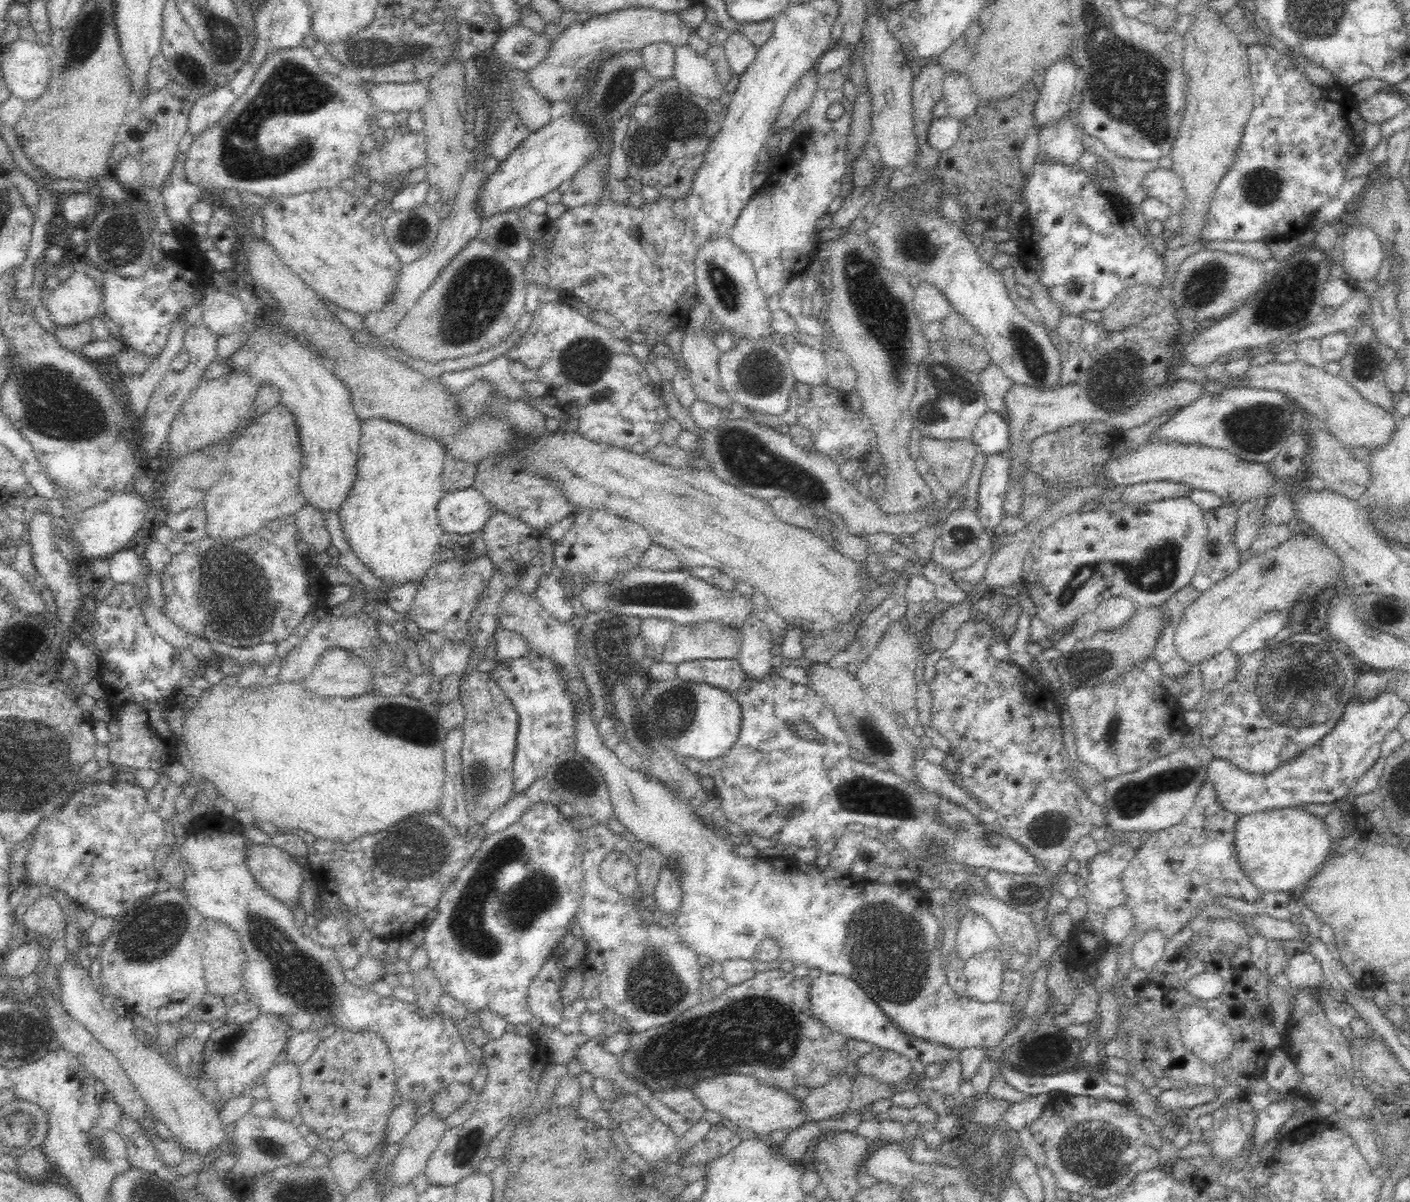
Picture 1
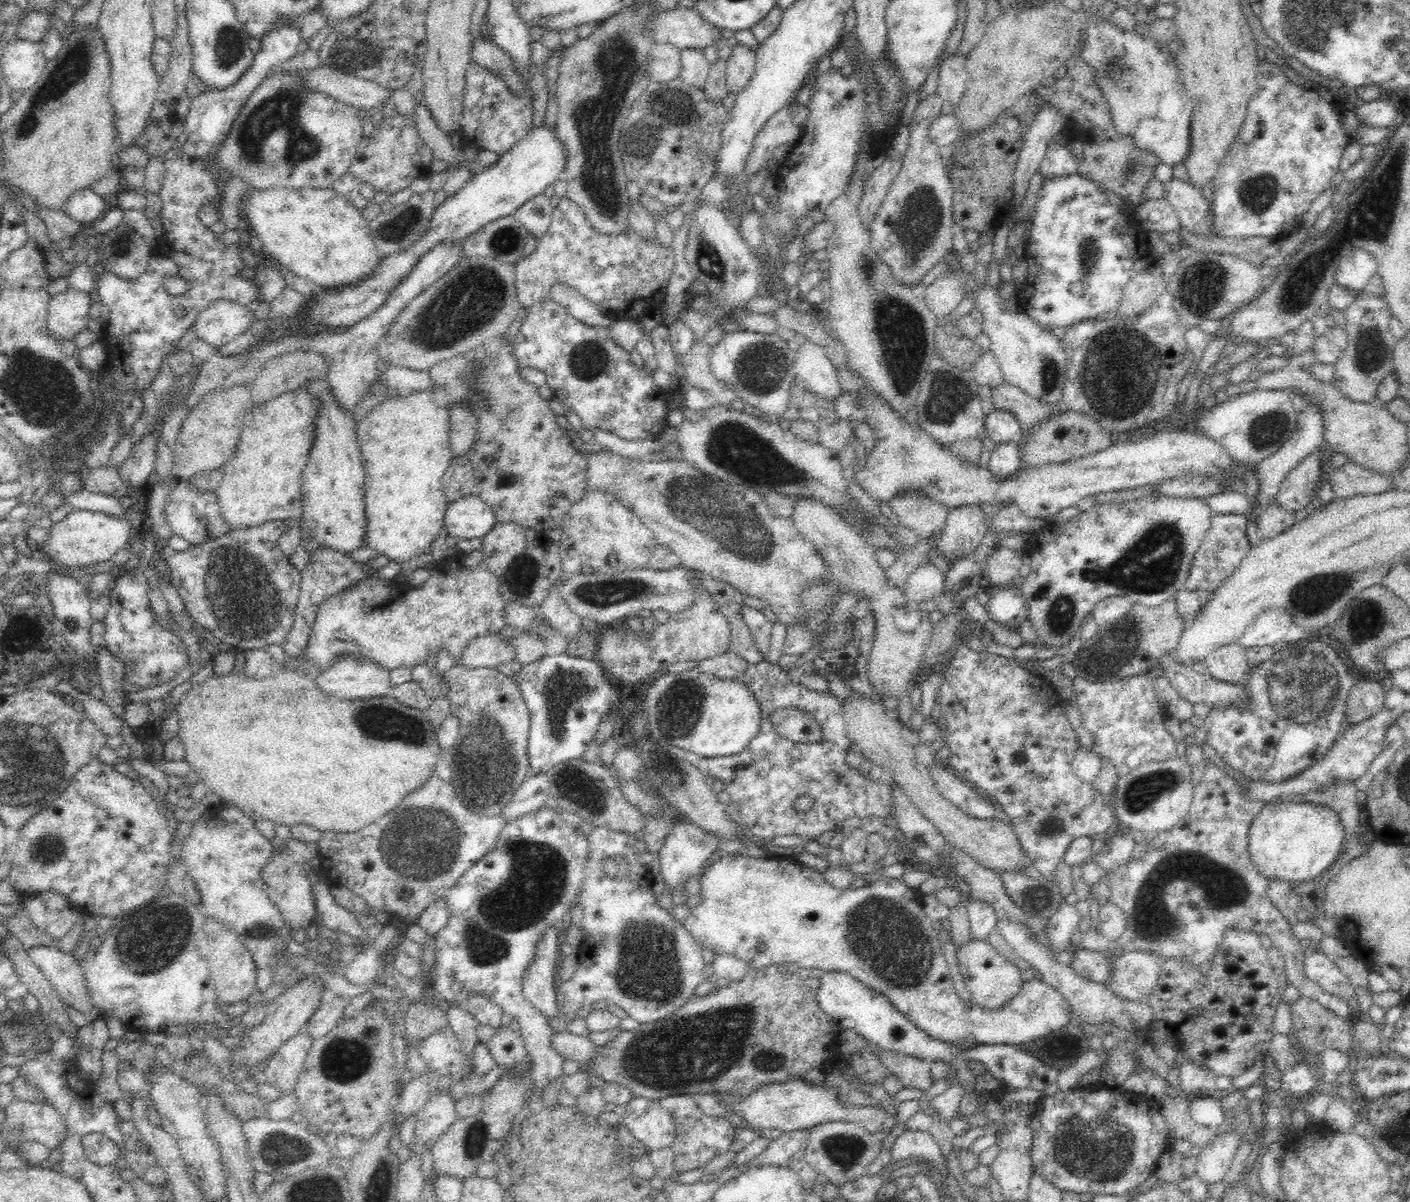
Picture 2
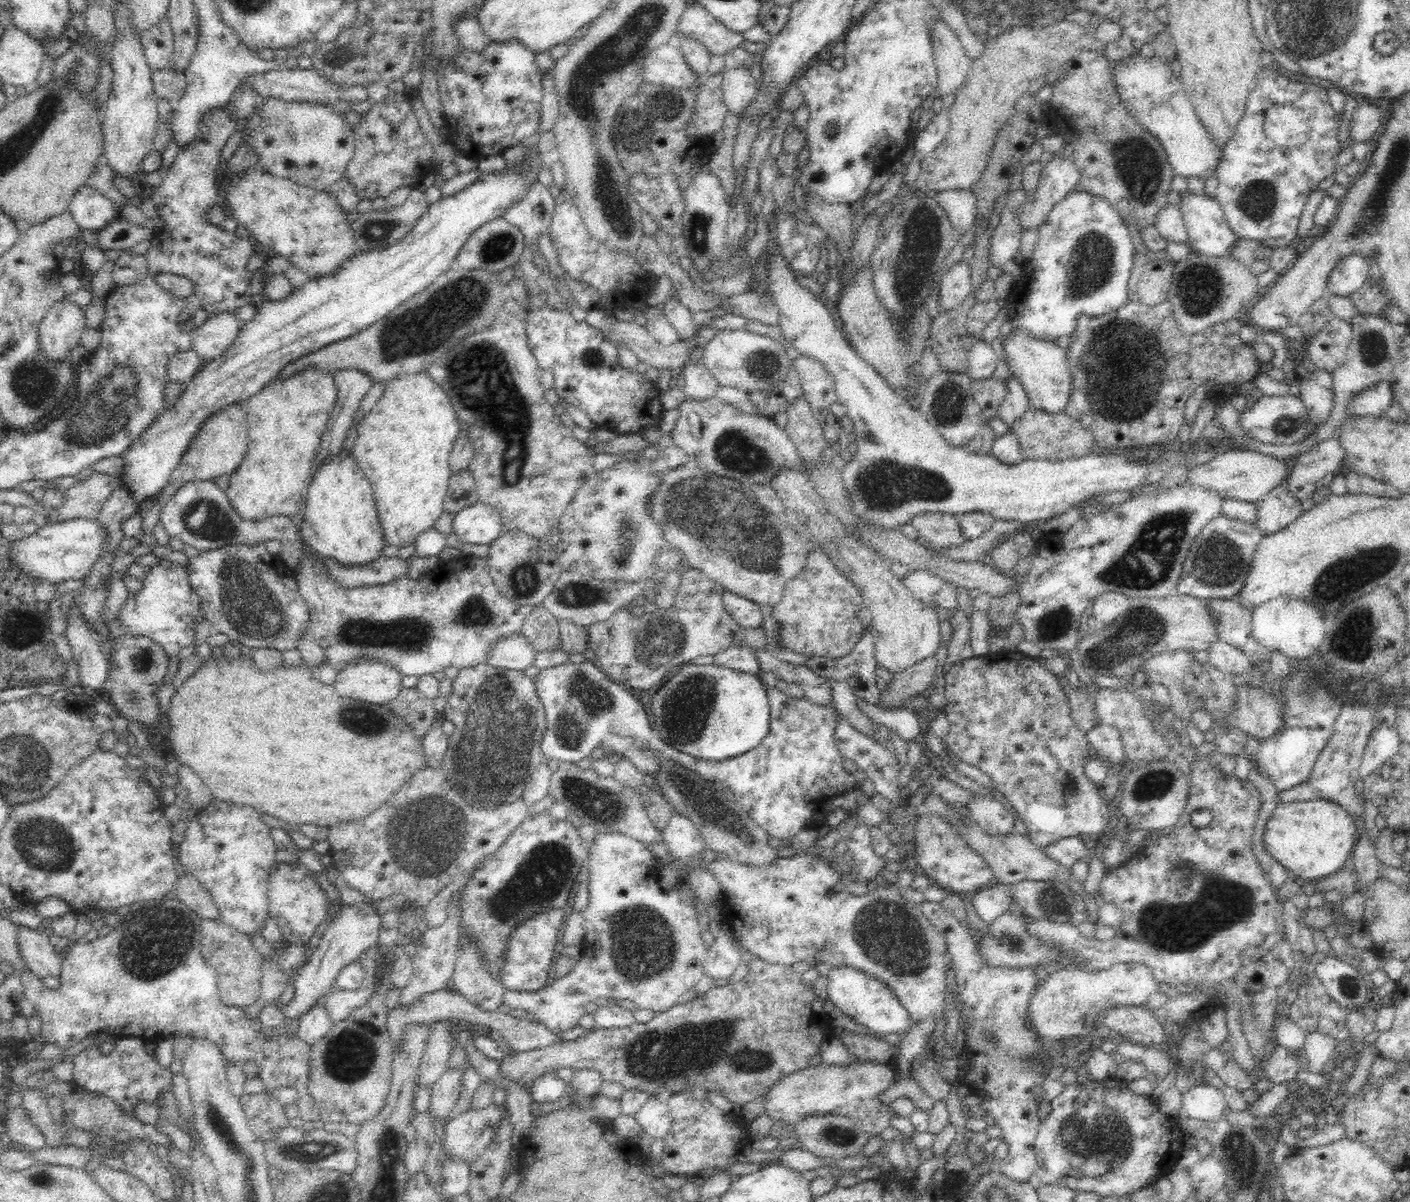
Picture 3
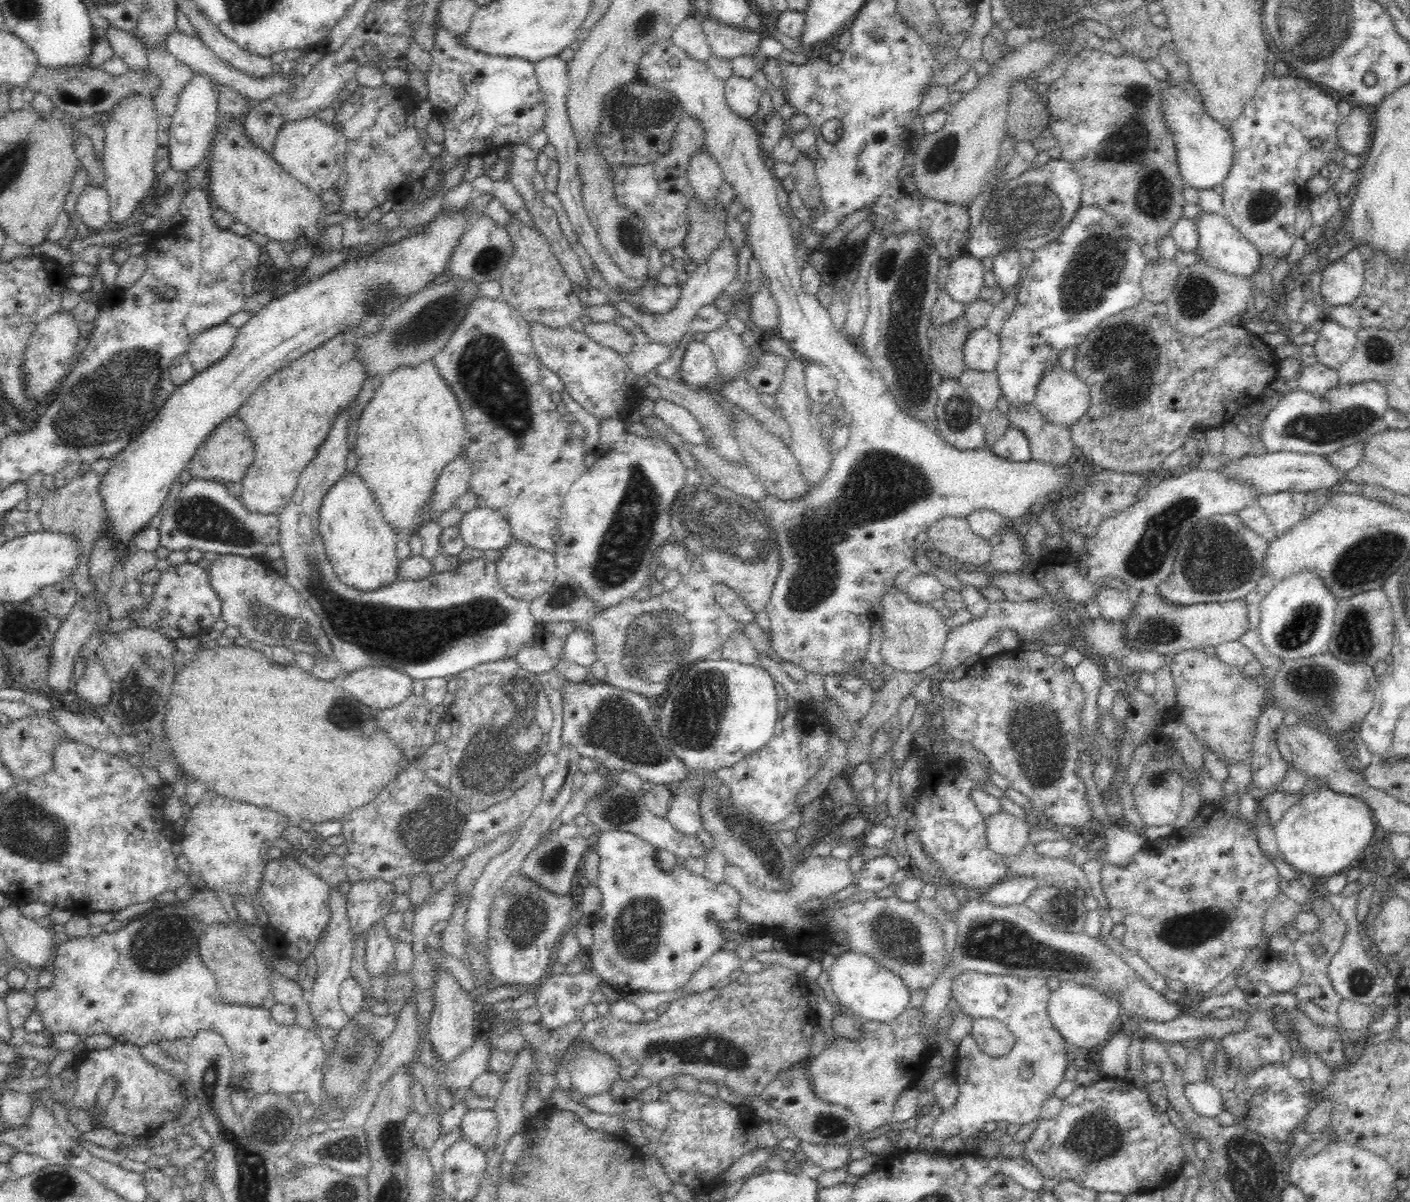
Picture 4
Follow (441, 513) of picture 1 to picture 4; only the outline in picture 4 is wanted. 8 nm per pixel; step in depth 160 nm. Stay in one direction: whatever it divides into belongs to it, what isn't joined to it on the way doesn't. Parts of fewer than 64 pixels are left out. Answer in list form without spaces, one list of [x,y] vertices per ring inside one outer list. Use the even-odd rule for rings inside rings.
[[[475,506],[466,511],[459,523],[459,536],[465,546],[478,550],[499,550],[513,539],[512,530],[505,518],[488,507]]]

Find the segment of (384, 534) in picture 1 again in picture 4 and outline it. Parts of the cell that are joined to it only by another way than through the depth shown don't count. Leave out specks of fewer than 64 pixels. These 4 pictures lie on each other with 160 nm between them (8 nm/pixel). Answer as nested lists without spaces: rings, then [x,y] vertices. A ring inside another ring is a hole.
[[[433,359],[429,361],[421,362],[418,366],[408,367],[401,366],[399,369],[393,370],[389,375],[381,378],[380,387],[376,390],[374,397],[370,400],[370,403],[365,407],[365,410],[361,413],[360,422],[358,422],[358,437],[355,445],[356,454],[358,455],[358,465],[355,471],[364,482],[368,485],[368,488],[372,491],[376,503],[378,505],[380,514],[385,518],[385,522],[391,526],[395,533],[401,537],[411,536],[416,534],[418,530],[422,530],[424,526],[429,522],[435,521],[434,518],[429,516],[429,502],[431,496],[435,492],[436,479],[440,477],[443,469],[454,459],[458,457],[463,451],[463,441],[465,436],[465,423],[460,406],[452,394],[452,390],[444,382],[444,379],[440,376],[440,373],[434,366]]]

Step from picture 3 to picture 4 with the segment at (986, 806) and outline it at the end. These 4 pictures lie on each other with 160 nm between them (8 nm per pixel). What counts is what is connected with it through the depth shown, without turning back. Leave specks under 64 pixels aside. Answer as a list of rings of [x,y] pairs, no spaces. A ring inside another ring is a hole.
[[[1000,810],[996,814],[990,814],[988,818],[984,817],[984,822],[988,846],[1005,860],[1018,854],[1022,846],[1028,844],[1030,825],[1024,818]]]

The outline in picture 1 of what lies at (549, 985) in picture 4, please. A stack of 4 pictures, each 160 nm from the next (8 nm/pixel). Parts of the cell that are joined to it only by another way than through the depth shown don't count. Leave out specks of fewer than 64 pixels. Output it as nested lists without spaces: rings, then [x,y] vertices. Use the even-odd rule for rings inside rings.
[[[596,823],[578,830],[586,841],[582,866],[584,879],[581,883],[583,903],[574,920],[584,933],[582,940],[587,943],[581,996],[599,999],[617,1019],[625,1019],[633,1032],[666,1026],[705,998],[700,988],[704,981],[700,977],[703,967],[698,963],[695,952],[681,942],[681,937],[672,927],[644,924],[639,919],[640,913],[635,911],[634,900],[625,901],[617,890],[601,880],[601,862],[608,853],[623,852],[636,868],[640,864],[641,853],[635,852],[629,841],[610,831],[605,824]]]

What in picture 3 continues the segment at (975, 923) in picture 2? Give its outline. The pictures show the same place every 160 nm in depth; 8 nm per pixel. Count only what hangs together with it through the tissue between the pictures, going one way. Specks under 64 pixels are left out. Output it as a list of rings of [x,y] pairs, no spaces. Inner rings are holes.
[[[987,886],[977,890],[971,898],[971,903],[976,915],[986,925],[992,924],[996,918],[1007,912],[1009,905],[1013,902],[1012,886]]]

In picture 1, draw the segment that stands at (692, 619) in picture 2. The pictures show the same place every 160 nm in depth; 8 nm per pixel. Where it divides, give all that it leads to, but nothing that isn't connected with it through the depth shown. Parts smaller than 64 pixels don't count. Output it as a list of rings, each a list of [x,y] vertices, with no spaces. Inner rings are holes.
[[[720,622],[677,625],[661,652],[662,662],[686,662],[702,659],[736,659],[739,635]]]

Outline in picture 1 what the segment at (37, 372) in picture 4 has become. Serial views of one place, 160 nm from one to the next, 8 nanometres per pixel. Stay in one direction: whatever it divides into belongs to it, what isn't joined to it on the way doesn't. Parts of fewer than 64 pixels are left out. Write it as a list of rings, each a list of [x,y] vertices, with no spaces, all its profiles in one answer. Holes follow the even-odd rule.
[[[81,262],[68,278],[49,292],[46,308],[55,324],[72,326],[102,310],[102,301],[100,282],[87,275]]]

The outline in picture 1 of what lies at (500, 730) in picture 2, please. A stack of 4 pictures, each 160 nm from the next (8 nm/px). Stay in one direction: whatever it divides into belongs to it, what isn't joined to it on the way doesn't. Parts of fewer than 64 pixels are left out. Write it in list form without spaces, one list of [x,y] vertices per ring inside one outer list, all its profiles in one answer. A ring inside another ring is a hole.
[[[474,672],[461,678],[459,698],[465,708],[463,720],[464,740],[461,752],[463,783],[467,811],[473,823],[482,825],[485,820],[503,804],[508,802],[514,783],[512,783],[512,762],[516,748],[516,709],[512,701],[504,695],[502,689],[491,678],[490,672]]]

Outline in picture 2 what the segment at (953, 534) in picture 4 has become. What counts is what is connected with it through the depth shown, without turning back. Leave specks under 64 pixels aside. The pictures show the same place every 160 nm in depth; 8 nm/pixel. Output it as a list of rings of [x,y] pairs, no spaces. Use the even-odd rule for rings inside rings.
[[[898,490],[888,504],[899,525],[912,529],[920,539],[928,540],[932,534],[941,534],[944,529],[947,505],[930,498],[925,492]]]

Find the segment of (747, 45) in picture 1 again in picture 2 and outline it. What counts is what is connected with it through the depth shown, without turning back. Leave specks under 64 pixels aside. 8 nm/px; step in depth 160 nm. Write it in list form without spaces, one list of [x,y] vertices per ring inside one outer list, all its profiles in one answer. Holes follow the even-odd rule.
[[[737,44],[726,61],[726,80],[729,92],[738,93],[746,84],[755,69],[756,50]]]

